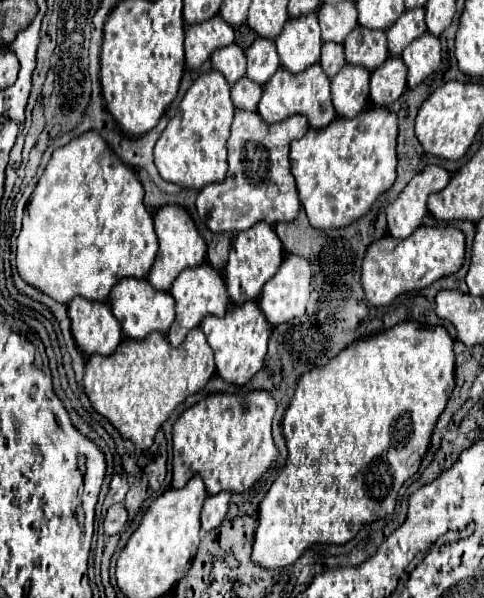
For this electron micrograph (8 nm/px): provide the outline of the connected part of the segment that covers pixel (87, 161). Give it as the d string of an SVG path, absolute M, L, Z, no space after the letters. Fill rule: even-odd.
M88 131L68 145L56 149L48 161L44 175L32 191L28 215L24 215L18 235L16 267L18 275L32 287L40 289L58 303L70 303L76 295L106 301L110 289L124 277L144 279L154 263L158 239L154 233L152 215L144 207L144 189L136 173L118 159L118 155L96 133Z

